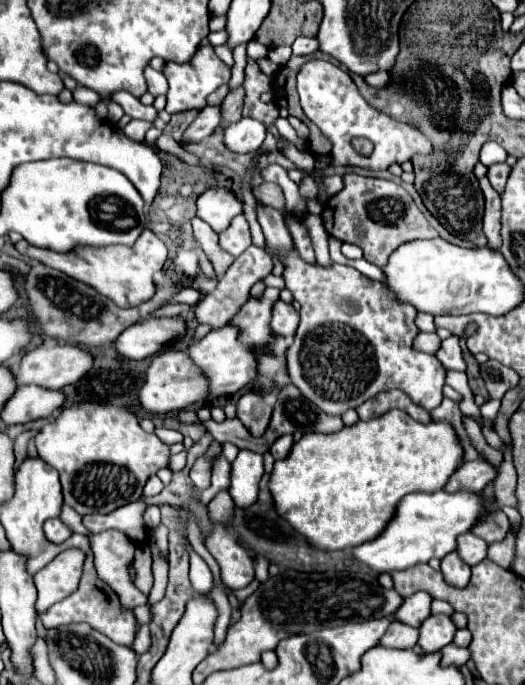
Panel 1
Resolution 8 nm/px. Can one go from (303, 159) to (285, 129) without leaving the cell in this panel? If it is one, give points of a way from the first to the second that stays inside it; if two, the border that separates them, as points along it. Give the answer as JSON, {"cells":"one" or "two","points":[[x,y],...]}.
{"cells":"two","points":[[283,140],[291,142],[293,145],[295,145],[295,147],[298,150],[308,150]]}

